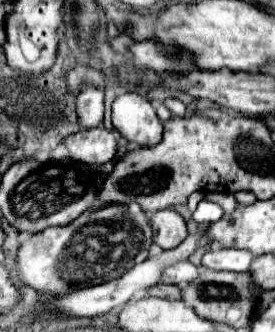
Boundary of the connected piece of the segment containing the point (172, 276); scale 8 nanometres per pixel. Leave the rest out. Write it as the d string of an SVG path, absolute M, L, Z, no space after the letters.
M183 260L183 262L177 262L175 266L167 268L163 272L163 282L165 284L175 284L175 286L181 286L181 284L191 284L193 280L197 280L199 276L199 270L197 266L193 266L189 260Z

